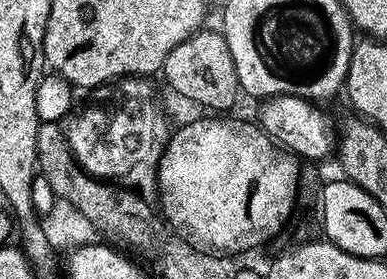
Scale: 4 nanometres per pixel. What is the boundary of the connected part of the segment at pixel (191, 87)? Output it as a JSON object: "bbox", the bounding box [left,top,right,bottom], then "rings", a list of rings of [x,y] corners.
{"bbox":[161,27,239,111],"rings":[[[204,27],[194,33],[185,43],[177,43],[173,51],[169,51],[169,59],[165,59],[161,77],[167,80],[167,89],[177,95],[186,95],[207,111],[227,111],[234,103],[239,92],[237,67],[233,63],[233,55],[229,55],[229,43],[222,32],[215,33],[210,27]]]}

